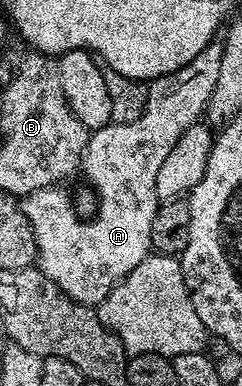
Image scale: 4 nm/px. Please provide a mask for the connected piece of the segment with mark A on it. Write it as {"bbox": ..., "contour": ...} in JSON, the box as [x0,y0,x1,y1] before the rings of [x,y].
{"bbox":[21,40,222,307],"contour":[[[215,40],[204,48],[204,52],[200,52],[200,56],[196,56],[196,60],[184,64],[184,68],[155,78],[147,85],[148,104],[140,120],[132,124],[111,124],[87,137],[81,169],[86,170],[86,178],[91,182],[89,185],[99,200],[98,211],[89,220],[78,217],[71,195],[66,195],[57,185],[34,190],[21,199],[24,216],[28,216],[28,224],[32,224],[32,232],[36,236],[42,273],[48,275],[73,302],[97,307],[106,299],[108,292],[112,292],[112,288],[151,253],[152,216],[156,216],[160,205],[156,196],[156,175],[160,173],[160,164],[164,164],[168,152],[176,148],[176,140],[180,140],[180,136],[184,136],[184,132],[188,132],[188,128],[205,115],[212,88],[216,88],[216,80],[220,80],[221,59],[222,42]]]}

